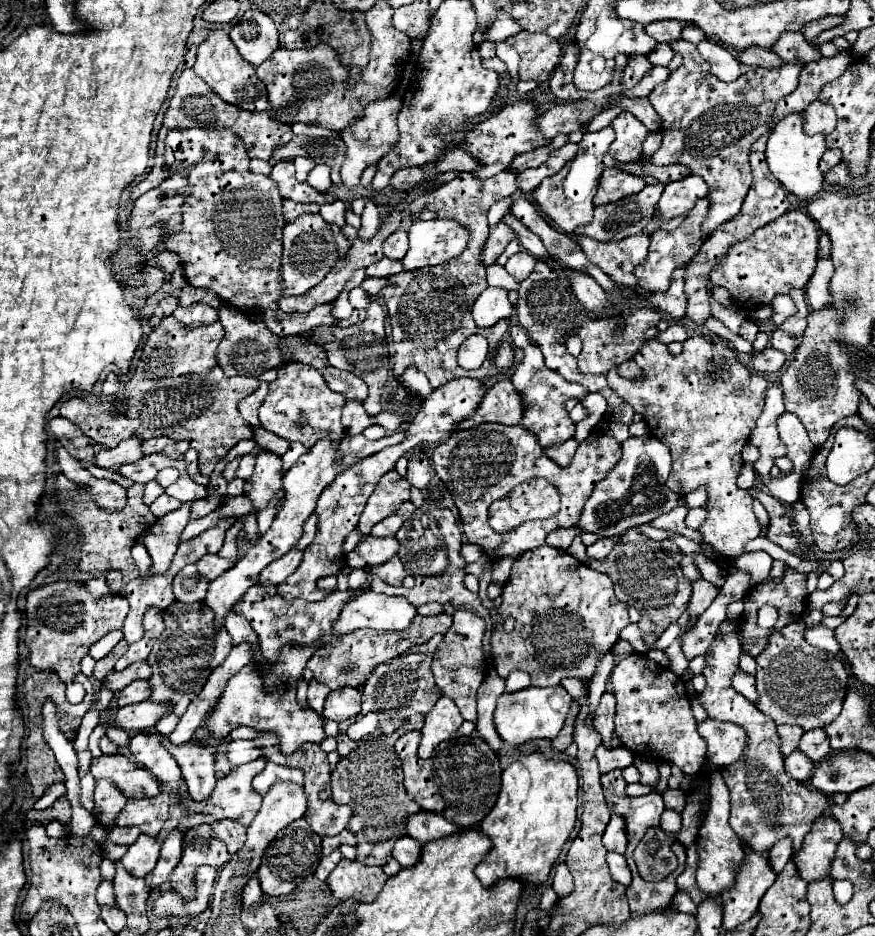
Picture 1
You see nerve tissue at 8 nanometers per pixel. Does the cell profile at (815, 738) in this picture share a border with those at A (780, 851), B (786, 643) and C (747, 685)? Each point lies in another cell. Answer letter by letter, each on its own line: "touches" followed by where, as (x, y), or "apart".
A: apart
B: touches (814, 728)
C: apart

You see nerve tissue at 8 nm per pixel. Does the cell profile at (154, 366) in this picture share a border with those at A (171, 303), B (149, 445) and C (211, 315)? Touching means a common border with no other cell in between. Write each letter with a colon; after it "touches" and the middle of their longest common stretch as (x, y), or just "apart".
A: touches (162, 320)
B: touches (160, 436)
C: touches (193, 325)

